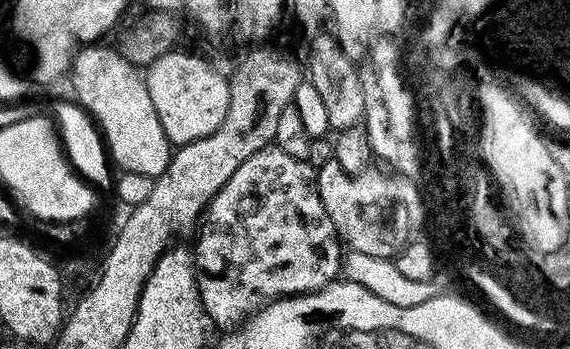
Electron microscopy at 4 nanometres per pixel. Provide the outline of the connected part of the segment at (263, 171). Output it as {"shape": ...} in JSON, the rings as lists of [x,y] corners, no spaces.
{"shape":[[[274,144],[266,146],[262,148],[260,151],[255,152],[254,156],[250,156],[248,160],[240,168],[235,169],[234,174],[226,182],[226,184],[222,185],[222,188],[218,193],[213,196],[212,201],[207,206],[207,211],[203,215],[202,225],[199,227],[198,235],[200,234],[200,239],[197,240],[196,246],[194,245],[194,265],[197,269],[196,271],[196,284],[200,288],[200,303],[204,306],[204,313],[207,315],[209,319],[212,318],[216,322],[232,322],[228,324],[236,324],[241,321],[245,316],[262,309],[269,302],[275,302],[278,298],[287,298],[289,296],[295,296],[298,294],[309,294],[310,292],[314,292],[315,290],[321,290],[324,286],[328,286],[332,282],[337,281],[338,275],[342,270],[342,243],[340,240],[340,234],[334,228],[334,220],[330,220],[330,212],[326,212],[326,208],[322,204],[322,196],[318,192],[318,188],[316,187],[316,170],[312,169],[311,166],[302,158],[295,158],[294,156],[290,156],[290,152],[282,152],[282,148],[278,148]]]}

